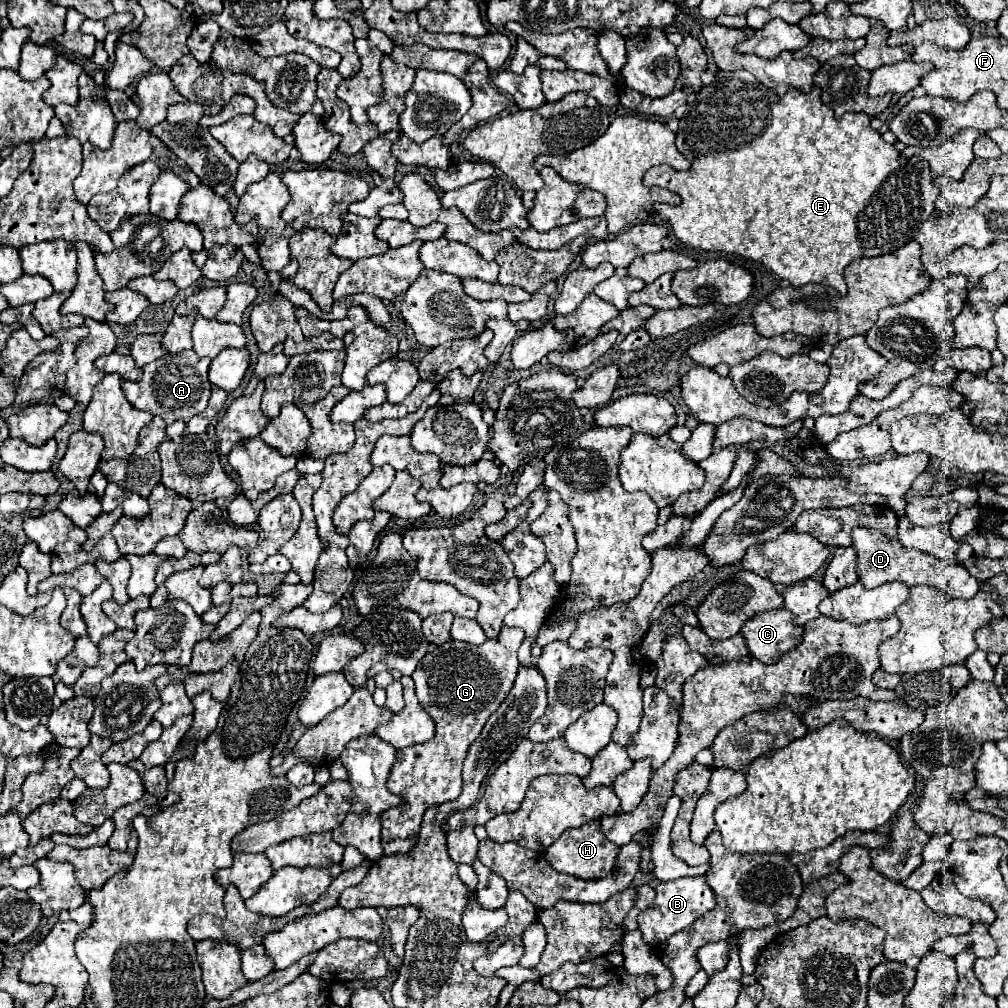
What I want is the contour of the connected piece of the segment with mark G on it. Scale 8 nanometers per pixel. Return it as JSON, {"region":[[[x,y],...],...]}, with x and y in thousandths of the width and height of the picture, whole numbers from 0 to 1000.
{"region":[[[500,621],[496,633],[482,635],[476,641],[446,635],[446,637],[438,639],[437,643],[431,643],[429,647],[425,647],[421,651],[421,655],[417,657],[417,663],[413,663],[411,679],[413,679],[415,696],[425,706],[425,710],[431,714],[433,730],[423,738],[405,740],[393,748],[393,756],[391,756],[387,772],[385,772],[385,784],[395,790],[401,790],[403,798],[399,798],[397,802],[387,802],[379,810],[379,839],[381,839],[383,849],[405,847],[415,833],[417,815],[419,815],[423,802],[452,794],[456,790],[456,786],[458,786],[458,756],[462,752],[464,740],[476,730],[482,714],[494,704],[494,700],[502,694],[504,687],[508,685],[512,669],[514,669],[514,661],[516,661],[512,647],[514,647],[518,635],[520,635],[520,627],[516,627],[516,623],[504,623],[504,621]]]}

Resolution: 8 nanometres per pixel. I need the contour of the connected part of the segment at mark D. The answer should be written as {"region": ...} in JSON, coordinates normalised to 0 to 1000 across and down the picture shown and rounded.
{"region":[[[847,524],[845,526],[845,544],[849,546],[849,567],[851,575],[859,583],[869,583],[879,577],[897,577],[899,581],[923,579],[937,589],[946,589],[946,593],[964,593],[970,587],[970,575],[966,575],[952,558],[942,558],[917,550],[911,546],[899,546],[891,534],[877,532],[865,524]]]}

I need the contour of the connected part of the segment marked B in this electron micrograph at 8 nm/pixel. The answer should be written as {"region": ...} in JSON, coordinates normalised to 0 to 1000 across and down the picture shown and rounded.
{"region":[[[681,869],[681,871],[667,873],[667,875],[655,875],[651,879],[651,891],[649,891],[647,899],[643,903],[635,905],[635,909],[633,909],[633,921],[637,923],[639,935],[645,937],[649,942],[655,942],[667,927],[685,919],[688,913],[692,913],[694,909],[704,905],[708,899],[710,899],[708,885],[700,877],[698,869],[687,869],[687,871]]]}

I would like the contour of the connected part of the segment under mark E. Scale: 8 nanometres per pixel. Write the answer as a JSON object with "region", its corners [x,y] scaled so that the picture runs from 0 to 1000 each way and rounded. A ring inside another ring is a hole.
{"region":[[[714,69],[712,81],[698,85],[692,93],[688,93],[683,99],[681,111],[675,117],[675,127],[671,131],[671,147],[675,149],[675,153],[681,159],[685,159],[685,163],[687,163],[685,169],[671,171],[671,169],[661,169],[661,165],[649,165],[637,177],[637,181],[641,185],[657,185],[657,187],[663,187],[663,188],[675,192],[675,196],[677,196],[675,203],[650,201],[648,204],[653,212],[657,212],[667,222],[671,236],[687,246],[696,246],[696,248],[704,248],[704,250],[718,250],[720,248],[720,250],[734,252],[734,254],[742,252],[742,256],[756,260],[760,266],[764,266],[774,276],[782,278],[786,284],[796,284],[802,280],[815,280],[815,282],[827,284],[833,292],[837,292],[839,290],[837,266],[841,264],[841,260],[845,260],[847,256],[883,252],[883,250],[895,246],[897,242],[901,242],[907,236],[907,232],[911,230],[913,222],[917,218],[921,218],[921,214],[929,206],[929,196],[933,192],[931,185],[927,183],[927,179],[923,175],[921,161],[915,157],[909,157],[909,161],[897,157],[885,143],[877,141],[875,135],[863,127],[861,113],[837,113],[835,117],[829,117],[825,107],[821,107],[813,99],[813,87],[810,87],[810,85],[802,93],[796,93],[790,87],[784,87],[774,97],[768,93],[768,89],[762,89],[760,85],[750,81],[750,77],[740,69],[730,69],[730,71],[716,71]]]}

